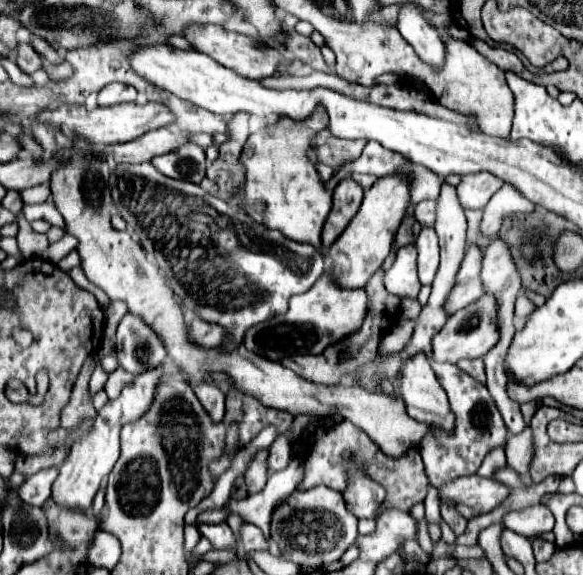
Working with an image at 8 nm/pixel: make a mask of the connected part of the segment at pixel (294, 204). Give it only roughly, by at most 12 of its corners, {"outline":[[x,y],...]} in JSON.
{"outline":[[280,119],[240,153],[242,211],[320,247],[332,207],[308,153],[328,127]]}

